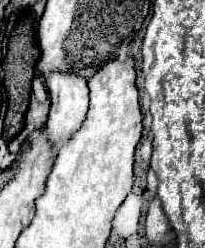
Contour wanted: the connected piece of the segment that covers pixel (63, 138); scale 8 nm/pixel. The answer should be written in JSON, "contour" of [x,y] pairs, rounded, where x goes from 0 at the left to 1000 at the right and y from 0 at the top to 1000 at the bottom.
{"contour":[[[244,286],[224,302],[224,343],[234,367],[254,375],[254,431],[244,431],[244,464],[234,464],[234,544],[254,552],[254,585],[293,593],[302,577],[322,577],[351,536],[371,520],[390,520],[420,440],[429,440],[429,343],[420,343],[420,310],[371,302],[361,286]]]}

